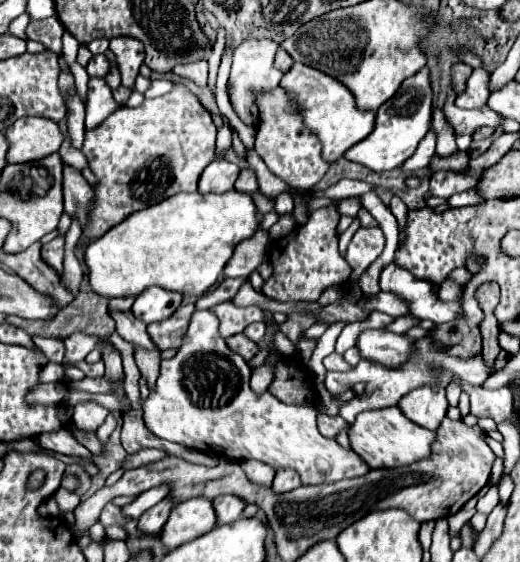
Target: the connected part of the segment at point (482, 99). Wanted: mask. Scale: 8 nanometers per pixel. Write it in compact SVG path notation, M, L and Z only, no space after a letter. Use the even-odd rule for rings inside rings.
M475 66L473 68L472 77L467 81L465 92L458 95L455 100L455 105L463 109L478 109L487 105L489 96L488 84L490 74L483 68Z

